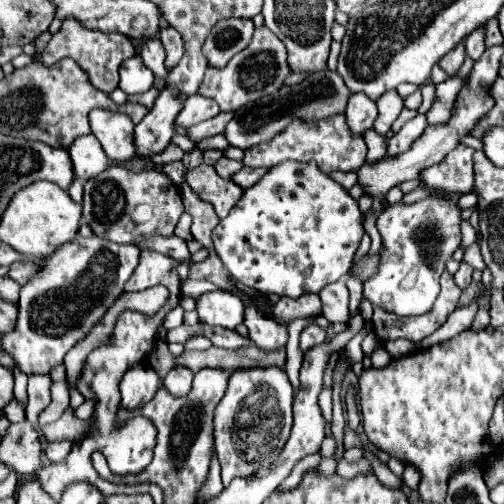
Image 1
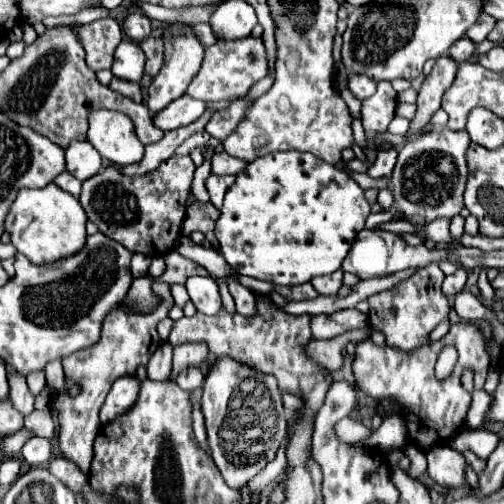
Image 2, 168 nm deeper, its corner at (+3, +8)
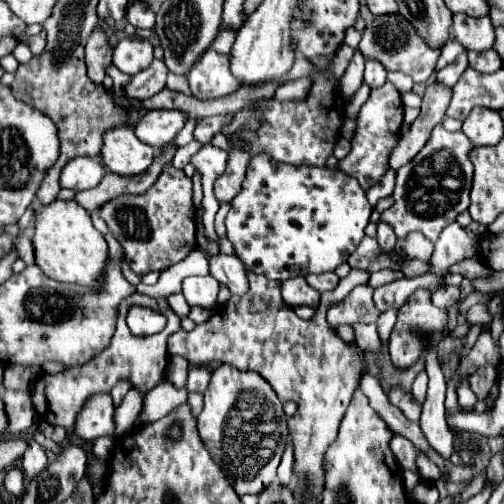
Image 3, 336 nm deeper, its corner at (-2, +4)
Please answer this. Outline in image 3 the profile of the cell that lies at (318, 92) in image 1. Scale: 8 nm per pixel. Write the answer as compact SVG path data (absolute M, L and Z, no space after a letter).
M230 114L226 116L208 116L208 118L202 118L194 130L194 138L202 144L210 144L214 134L222 132L222 128L230 124Z

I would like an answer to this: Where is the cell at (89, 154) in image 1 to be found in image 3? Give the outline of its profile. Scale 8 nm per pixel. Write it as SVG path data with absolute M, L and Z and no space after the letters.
M72 158L62 174L60 174L60 186L72 188L72 190L90 190L100 184L104 176L104 168L94 158Z

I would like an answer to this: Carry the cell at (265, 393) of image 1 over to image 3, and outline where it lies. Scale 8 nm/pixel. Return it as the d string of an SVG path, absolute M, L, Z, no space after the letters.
M222 364L204 392L204 410L198 416L200 438L228 476L238 496L258 494L276 480L276 468L286 450L286 414L276 392L258 372L238 372Z

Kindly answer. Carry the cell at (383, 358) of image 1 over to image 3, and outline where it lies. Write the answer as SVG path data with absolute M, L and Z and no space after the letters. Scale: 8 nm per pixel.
M396 310L382 312L380 318L376 320L376 328L378 328L378 334L380 334L380 338L382 338L384 344L390 340L390 332L392 332L394 322L396 322Z

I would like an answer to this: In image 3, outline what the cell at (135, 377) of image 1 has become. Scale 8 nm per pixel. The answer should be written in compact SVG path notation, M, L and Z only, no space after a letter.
M98 394L90 396L90 400L84 404L82 412L76 420L76 434L82 440L96 440L100 436L116 434L116 406L112 402L110 394Z

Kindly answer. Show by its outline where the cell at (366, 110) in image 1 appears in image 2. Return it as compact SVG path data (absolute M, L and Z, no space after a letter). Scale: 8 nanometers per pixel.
M353 74L351 80L349 80L349 88L351 88L351 92L353 92L359 100L365 100L365 98L373 96L373 92L375 92L375 88L377 88L377 82L371 80L369 76Z

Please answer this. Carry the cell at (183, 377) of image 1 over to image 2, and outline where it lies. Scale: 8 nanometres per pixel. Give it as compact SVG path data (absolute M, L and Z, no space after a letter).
M187 368L187 370L183 370L183 372L179 374L179 378L177 378L177 386L179 386L181 390L195 392L195 390L201 388L203 378L205 378L205 376L203 376L203 372L201 372L199 368Z

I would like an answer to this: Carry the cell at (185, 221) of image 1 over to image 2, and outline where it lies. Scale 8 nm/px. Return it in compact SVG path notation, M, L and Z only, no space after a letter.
M211 174L207 178L207 190L209 190L211 202L215 204L215 208L221 208L223 196L233 182L235 182L235 176L215 176L215 174Z

